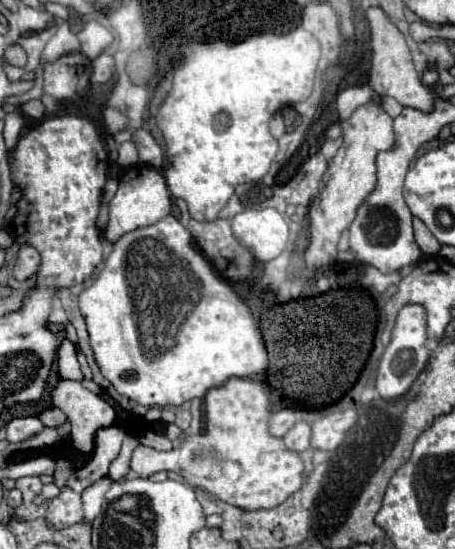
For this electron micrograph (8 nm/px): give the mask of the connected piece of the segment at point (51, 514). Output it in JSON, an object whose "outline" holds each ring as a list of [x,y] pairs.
{"outline":[[[62,489],[60,495],[48,501],[46,521],[50,527],[68,527],[70,523],[78,523],[82,519],[82,499],[72,489]]]}

